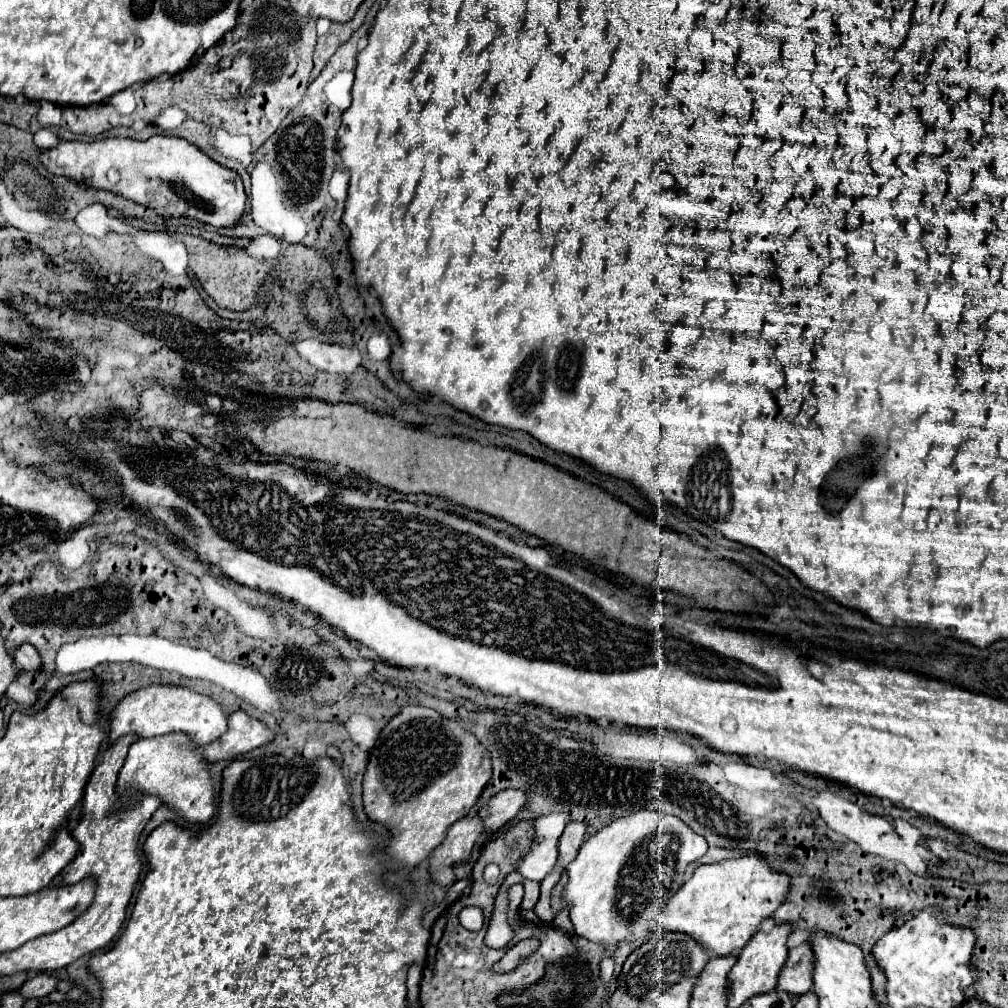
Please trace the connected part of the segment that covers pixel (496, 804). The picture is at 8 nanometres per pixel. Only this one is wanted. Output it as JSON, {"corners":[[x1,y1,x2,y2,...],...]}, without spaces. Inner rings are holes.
{"corners":[[508,788,508,790,494,794,490,802,478,812,480,818,484,820,486,832,488,834,498,832,502,826,506,826,510,820,516,818,516,814,522,810,524,804,526,804,524,790]]}

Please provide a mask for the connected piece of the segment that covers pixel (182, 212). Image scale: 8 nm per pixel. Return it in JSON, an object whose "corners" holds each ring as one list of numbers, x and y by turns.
{"corners":[[152,136,144,142,132,138,104,138,96,142,82,140,60,142,50,150,42,150,40,160,52,174,70,176,74,180,84,180,94,188,116,192,142,206,154,208,160,216,190,216,216,228,234,228,244,216,246,192,242,186,242,178,234,170,210,160,204,152,200,152,194,144,190,144,184,138]]}

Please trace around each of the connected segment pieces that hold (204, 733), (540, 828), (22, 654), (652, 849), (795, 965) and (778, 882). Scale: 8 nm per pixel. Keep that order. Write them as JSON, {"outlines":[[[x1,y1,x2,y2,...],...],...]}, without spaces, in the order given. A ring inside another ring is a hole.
{"outlines":[[[150,684,128,694,112,712,110,724,110,742,120,738,122,734,138,734,140,738,162,736,168,732,186,732,190,734,198,746,206,746,218,736,222,736,228,728,228,714,224,708,206,694,198,694,190,688,176,684]],[[552,812,546,816,540,816,534,826,536,826,536,846,528,852,528,856,522,858,518,872,526,880,544,880,552,868,556,866,558,858,558,848,556,842,564,832,564,826,568,822,568,814,562,812]],[[20,644,14,650,12,658,14,658,14,664,18,668,24,668,24,670,40,670,40,656,38,656,36,648,30,646,30,644]],[[646,808,614,820,612,824,584,840,576,858,566,866,568,884,564,888,564,898,570,904,570,922,574,926,574,934,602,946,620,944,644,936,654,914,664,904,664,898,668,898,682,886,688,864,700,860,706,852,708,842,704,840,704,836,692,832,692,828,688,828,678,816]],[[802,942,800,946,792,948,788,962,780,972,778,988,794,996,808,992,812,988,812,964,814,964,814,952,810,942]],[[762,852,722,860,718,864,700,864,692,878,662,908,658,928,678,930,696,938,712,956,736,954,756,934,760,922,784,904,792,888,790,874,774,870]]]}

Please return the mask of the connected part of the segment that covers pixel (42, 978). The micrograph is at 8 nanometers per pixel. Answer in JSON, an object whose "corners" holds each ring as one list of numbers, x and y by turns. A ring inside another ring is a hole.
{"corners":[[36,972,32,978,24,982,24,986,20,988,20,994,24,998,44,998,56,990,58,982,60,980,52,972]]}

